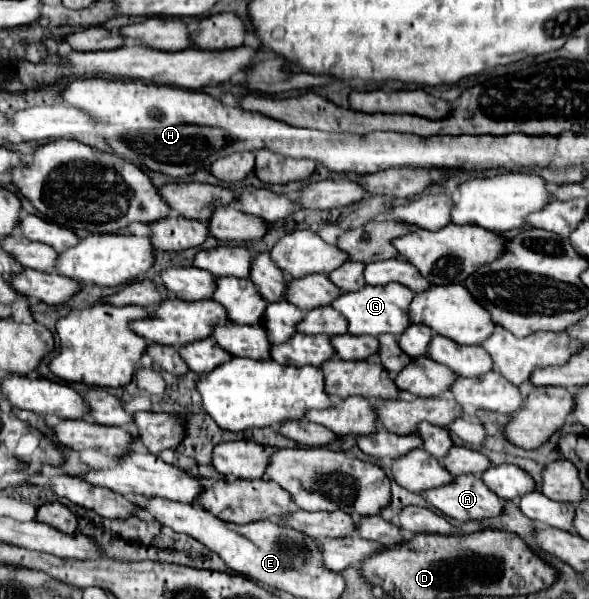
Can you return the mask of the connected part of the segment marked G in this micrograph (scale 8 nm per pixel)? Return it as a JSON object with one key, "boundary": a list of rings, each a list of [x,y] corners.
{"boundary":[[[386,284],[386,286],[364,286],[358,292],[344,292],[334,302],[332,308],[338,310],[348,320],[348,334],[362,336],[378,336],[378,334],[394,334],[400,336],[404,328],[408,328],[410,320],[406,316],[408,304],[412,302],[414,294],[400,284]]]}

